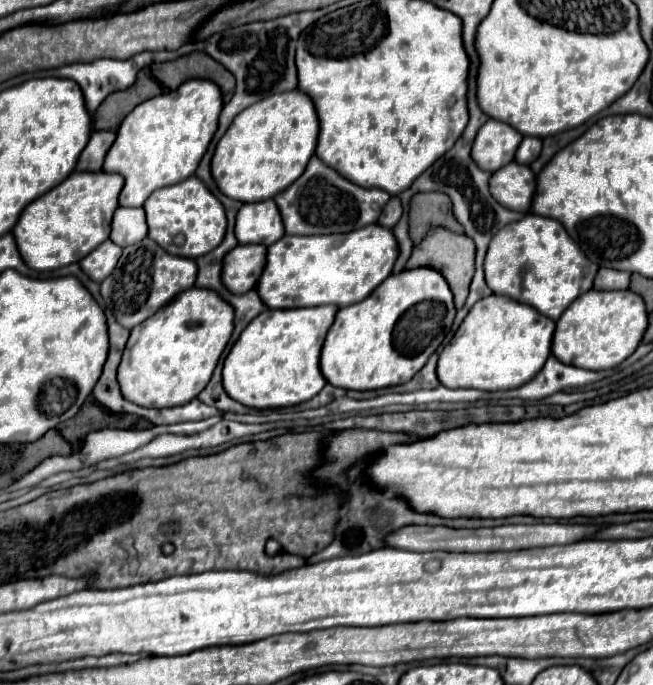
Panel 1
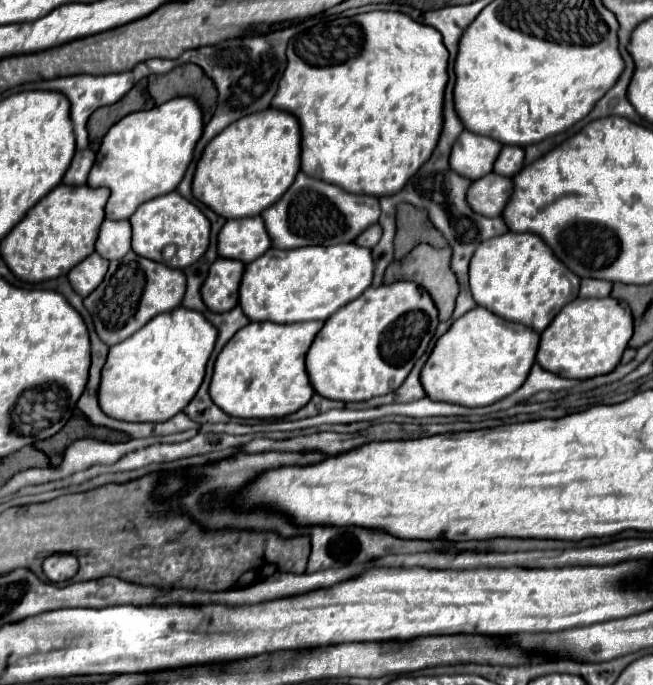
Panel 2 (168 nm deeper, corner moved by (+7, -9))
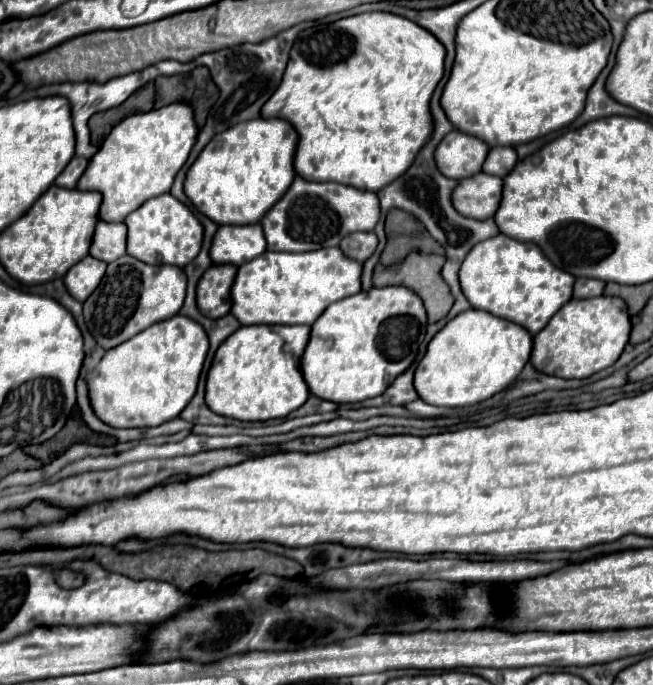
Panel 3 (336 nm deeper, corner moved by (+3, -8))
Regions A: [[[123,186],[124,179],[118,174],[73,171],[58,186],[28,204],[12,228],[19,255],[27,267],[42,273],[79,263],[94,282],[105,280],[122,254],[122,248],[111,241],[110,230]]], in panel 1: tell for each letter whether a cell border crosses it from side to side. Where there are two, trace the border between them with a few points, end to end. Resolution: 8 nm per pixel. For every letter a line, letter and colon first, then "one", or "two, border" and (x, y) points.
A: two, border (109, 239), (105, 239), (77, 262)

